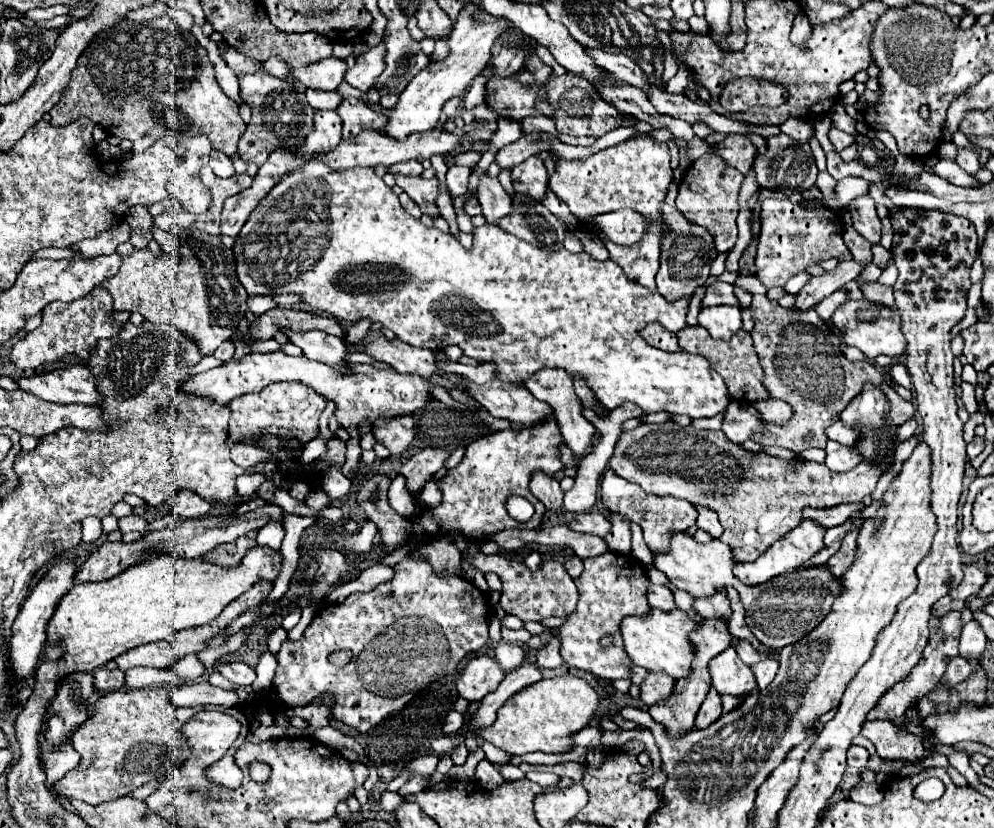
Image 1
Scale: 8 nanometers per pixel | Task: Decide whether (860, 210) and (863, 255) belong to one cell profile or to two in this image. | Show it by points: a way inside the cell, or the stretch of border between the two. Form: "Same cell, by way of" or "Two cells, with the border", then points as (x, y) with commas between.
Two cells, with the border (851, 225), (864, 238), (866, 238), (867, 241), (870, 241), (871, 245)

